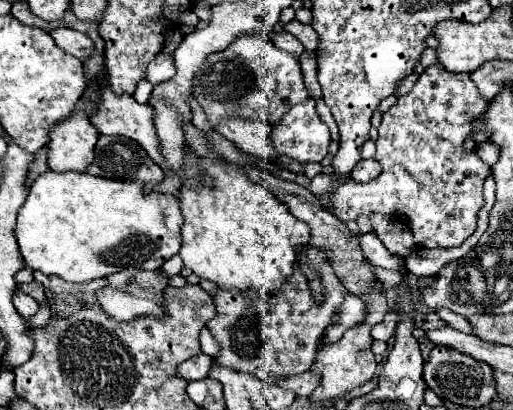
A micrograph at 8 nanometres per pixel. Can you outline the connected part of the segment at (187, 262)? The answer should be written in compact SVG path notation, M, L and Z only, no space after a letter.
M202 158L200 164L206 176L214 180L214 188L196 184L180 188L182 214L186 218L180 248L184 266L198 278L214 282L220 290L256 292L258 298L278 294L292 274L296 248L310 242L310 228L296 220L272 192L248 180L236 166L214 164L208 158Z

